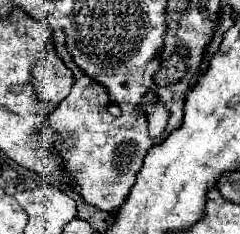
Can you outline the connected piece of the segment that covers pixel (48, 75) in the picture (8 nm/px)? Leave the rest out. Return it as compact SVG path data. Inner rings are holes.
M49 37L49 53L47 57L33 69L35 87L41 93L41 99L53 101L55 105L61 103L71 87L73 87L73 73L65 67L65 63L57 57L53 49L53 37Z

